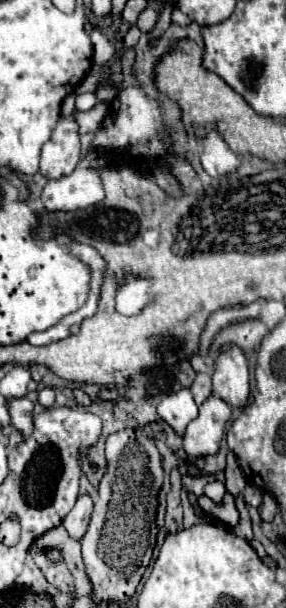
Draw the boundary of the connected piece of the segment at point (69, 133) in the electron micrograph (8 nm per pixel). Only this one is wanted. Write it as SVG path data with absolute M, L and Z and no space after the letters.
M61 118L53 130L51 140L41 152L41 174L49 180L69 176L81 158L81 142L77 134L77 122L73 118Z

